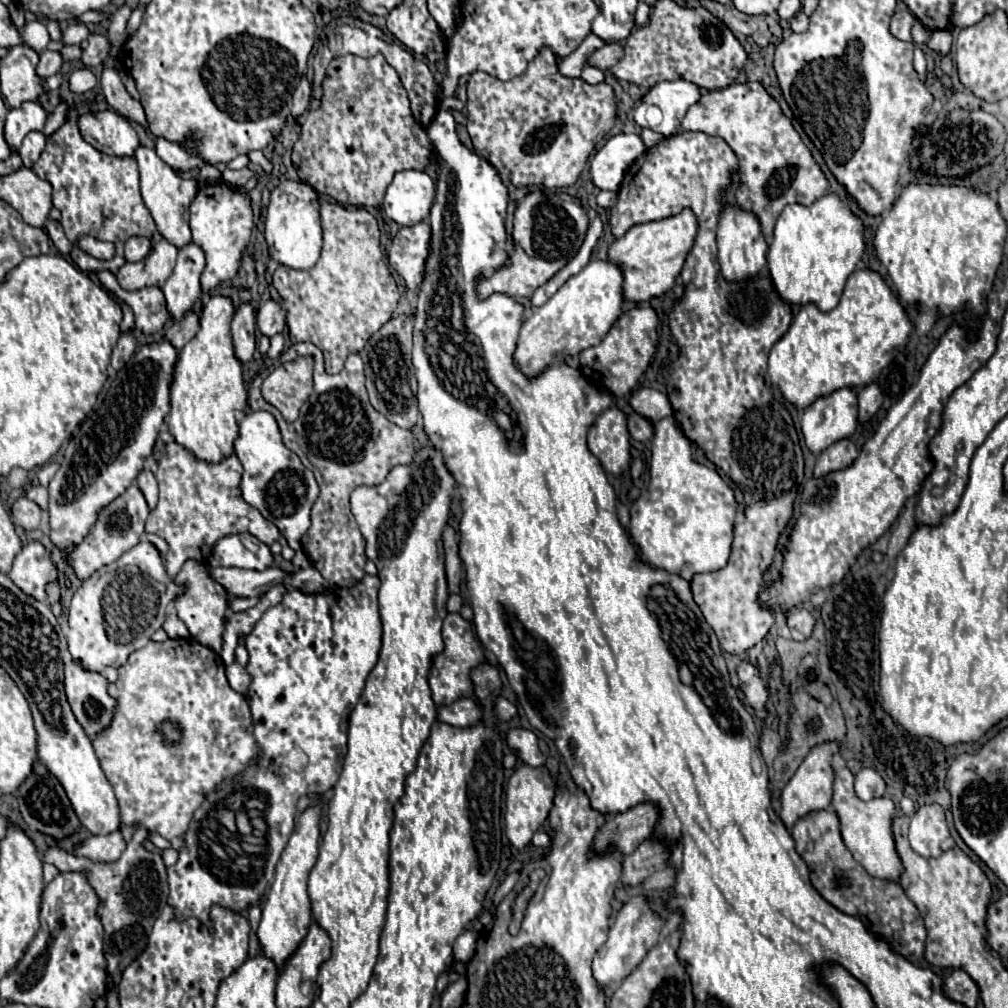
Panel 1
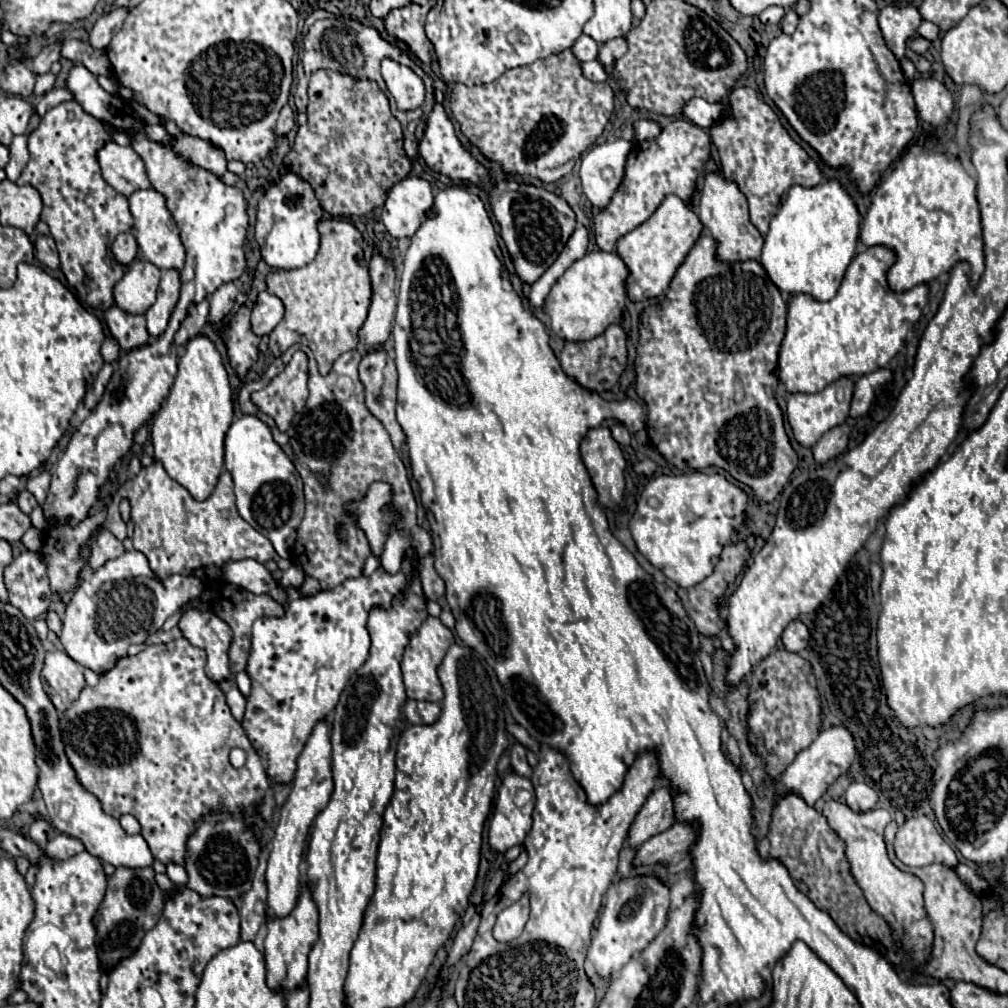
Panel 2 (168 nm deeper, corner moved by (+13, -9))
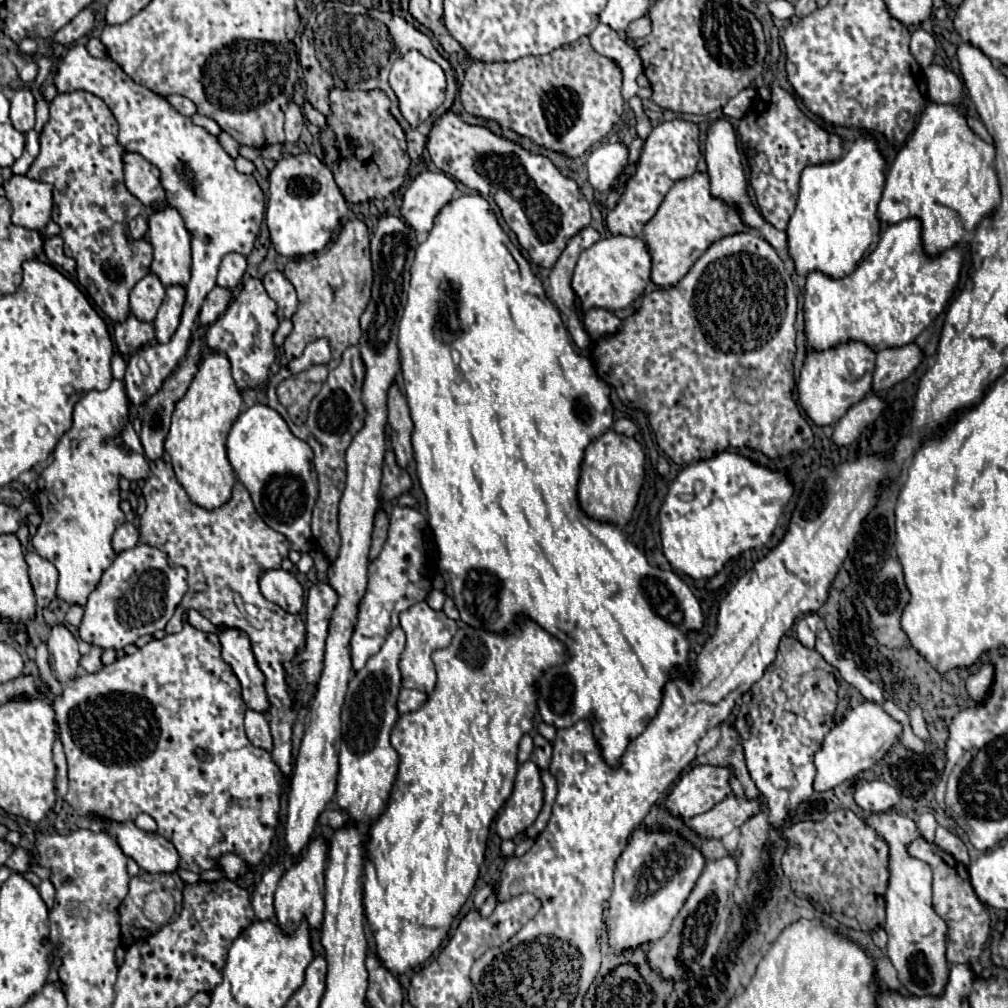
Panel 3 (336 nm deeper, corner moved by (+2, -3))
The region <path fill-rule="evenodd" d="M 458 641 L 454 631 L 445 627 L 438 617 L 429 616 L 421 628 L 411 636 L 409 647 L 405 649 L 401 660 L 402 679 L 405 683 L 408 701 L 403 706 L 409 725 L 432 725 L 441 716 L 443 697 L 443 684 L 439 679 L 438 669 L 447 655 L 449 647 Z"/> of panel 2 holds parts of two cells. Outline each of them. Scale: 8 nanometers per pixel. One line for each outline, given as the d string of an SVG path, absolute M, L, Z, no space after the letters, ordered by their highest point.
M429 616L421 628L411 636L409 647L405 649L401 660L402 679L405 683L408 699L429 701L441 704L445 692L439 679L438 669L447 655L449 647L458 641L454 631L445 627L438 617Z
M408 699L403 706L409 725L432 725L441 716L442 705L429 701Z

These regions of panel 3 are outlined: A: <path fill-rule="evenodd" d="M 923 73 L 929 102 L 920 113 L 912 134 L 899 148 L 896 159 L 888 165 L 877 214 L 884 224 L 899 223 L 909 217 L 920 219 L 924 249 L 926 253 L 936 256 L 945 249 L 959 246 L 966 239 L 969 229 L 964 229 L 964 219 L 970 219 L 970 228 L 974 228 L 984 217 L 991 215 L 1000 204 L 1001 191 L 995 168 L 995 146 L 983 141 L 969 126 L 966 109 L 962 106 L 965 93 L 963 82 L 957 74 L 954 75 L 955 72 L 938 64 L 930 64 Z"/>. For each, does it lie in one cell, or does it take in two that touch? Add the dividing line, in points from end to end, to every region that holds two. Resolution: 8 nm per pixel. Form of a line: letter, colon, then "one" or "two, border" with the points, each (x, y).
A: two, border (929, 102), (945, 103), (961, 105)

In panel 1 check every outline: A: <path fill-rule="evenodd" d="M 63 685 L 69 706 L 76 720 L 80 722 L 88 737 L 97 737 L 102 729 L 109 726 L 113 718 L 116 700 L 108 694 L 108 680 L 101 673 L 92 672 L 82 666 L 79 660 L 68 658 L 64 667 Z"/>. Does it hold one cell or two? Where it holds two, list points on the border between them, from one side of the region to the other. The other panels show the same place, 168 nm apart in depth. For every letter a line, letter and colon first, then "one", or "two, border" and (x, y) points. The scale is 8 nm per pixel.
A: one

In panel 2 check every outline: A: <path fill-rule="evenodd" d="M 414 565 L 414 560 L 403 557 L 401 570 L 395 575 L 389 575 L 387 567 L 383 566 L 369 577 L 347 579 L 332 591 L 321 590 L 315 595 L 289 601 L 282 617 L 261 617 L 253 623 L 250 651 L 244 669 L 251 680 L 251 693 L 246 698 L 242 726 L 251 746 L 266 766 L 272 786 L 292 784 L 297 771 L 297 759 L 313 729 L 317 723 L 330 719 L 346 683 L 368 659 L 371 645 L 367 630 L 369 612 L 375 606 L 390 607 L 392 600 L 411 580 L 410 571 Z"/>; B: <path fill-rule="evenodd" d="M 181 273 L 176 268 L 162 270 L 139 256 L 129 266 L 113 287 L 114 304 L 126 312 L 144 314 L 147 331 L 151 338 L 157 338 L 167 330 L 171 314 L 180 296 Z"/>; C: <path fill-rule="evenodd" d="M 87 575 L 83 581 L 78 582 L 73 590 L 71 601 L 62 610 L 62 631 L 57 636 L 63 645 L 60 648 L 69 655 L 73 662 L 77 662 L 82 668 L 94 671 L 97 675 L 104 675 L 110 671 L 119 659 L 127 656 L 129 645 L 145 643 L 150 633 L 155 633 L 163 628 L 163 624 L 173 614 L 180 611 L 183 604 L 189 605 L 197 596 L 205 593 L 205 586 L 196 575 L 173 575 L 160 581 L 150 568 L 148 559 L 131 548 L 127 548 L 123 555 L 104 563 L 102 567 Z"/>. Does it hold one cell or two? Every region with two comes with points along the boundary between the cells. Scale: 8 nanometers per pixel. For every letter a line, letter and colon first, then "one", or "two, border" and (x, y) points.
A: one
B: two, border (162, 270), (155, 299), (144, 314)
C: one

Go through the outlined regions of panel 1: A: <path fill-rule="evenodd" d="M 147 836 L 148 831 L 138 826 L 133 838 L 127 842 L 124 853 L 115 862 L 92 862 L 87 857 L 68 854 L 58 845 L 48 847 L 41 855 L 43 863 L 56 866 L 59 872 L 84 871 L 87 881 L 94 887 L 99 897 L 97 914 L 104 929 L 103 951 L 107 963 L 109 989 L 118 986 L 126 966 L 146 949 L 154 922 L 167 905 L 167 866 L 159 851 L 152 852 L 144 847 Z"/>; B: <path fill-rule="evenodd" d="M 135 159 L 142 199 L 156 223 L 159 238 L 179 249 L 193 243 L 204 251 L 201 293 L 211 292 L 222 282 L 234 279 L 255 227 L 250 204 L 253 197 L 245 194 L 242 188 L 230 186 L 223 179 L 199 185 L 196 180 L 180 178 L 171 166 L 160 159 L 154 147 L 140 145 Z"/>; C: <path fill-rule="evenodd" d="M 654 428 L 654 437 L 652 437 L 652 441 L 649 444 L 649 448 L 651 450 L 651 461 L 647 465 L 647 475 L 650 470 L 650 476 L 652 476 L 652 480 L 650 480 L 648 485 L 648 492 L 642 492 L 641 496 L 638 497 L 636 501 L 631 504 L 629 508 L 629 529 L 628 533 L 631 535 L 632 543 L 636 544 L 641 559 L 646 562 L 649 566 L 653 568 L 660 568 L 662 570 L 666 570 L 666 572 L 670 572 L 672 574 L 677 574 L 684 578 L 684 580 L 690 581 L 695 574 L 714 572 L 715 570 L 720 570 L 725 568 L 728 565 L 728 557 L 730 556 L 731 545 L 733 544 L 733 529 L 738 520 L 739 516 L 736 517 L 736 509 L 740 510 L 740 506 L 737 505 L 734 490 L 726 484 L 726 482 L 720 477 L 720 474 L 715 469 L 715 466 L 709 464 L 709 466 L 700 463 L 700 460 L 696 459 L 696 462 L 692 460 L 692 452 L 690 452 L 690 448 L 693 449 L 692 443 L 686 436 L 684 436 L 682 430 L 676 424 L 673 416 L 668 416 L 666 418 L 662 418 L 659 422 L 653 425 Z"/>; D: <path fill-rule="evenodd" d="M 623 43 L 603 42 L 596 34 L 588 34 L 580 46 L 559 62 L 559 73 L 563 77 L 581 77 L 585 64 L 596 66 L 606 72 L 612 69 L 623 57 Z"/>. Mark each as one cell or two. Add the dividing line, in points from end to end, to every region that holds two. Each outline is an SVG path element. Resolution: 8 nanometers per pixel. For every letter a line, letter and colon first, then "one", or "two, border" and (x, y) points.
A: one
B: two, border (199, 185), (188, 206), (188, 226), (191, 242)
C: one
D: two, border (607, 43), (596, 49), (587, 59), (588, 62)

